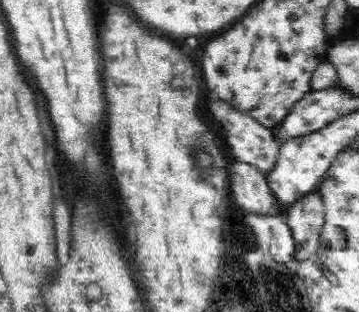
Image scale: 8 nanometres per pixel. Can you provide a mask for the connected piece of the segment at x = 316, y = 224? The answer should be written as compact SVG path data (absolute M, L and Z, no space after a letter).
M312 191L288 205L286 222L298 240L298 258L305 260L319 250L319 241L325 222L322 194Z

